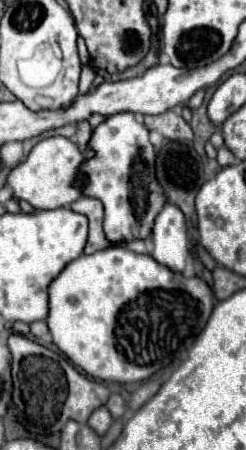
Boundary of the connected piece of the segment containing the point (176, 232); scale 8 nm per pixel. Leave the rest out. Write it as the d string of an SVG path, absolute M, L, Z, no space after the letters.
M167 203L163 211L157 215L153 227L153 243L155 249L151 257L157 263L173 269L175 273L185 271L191 251L187 237L187 221L181 209L177 209L177 205Z

